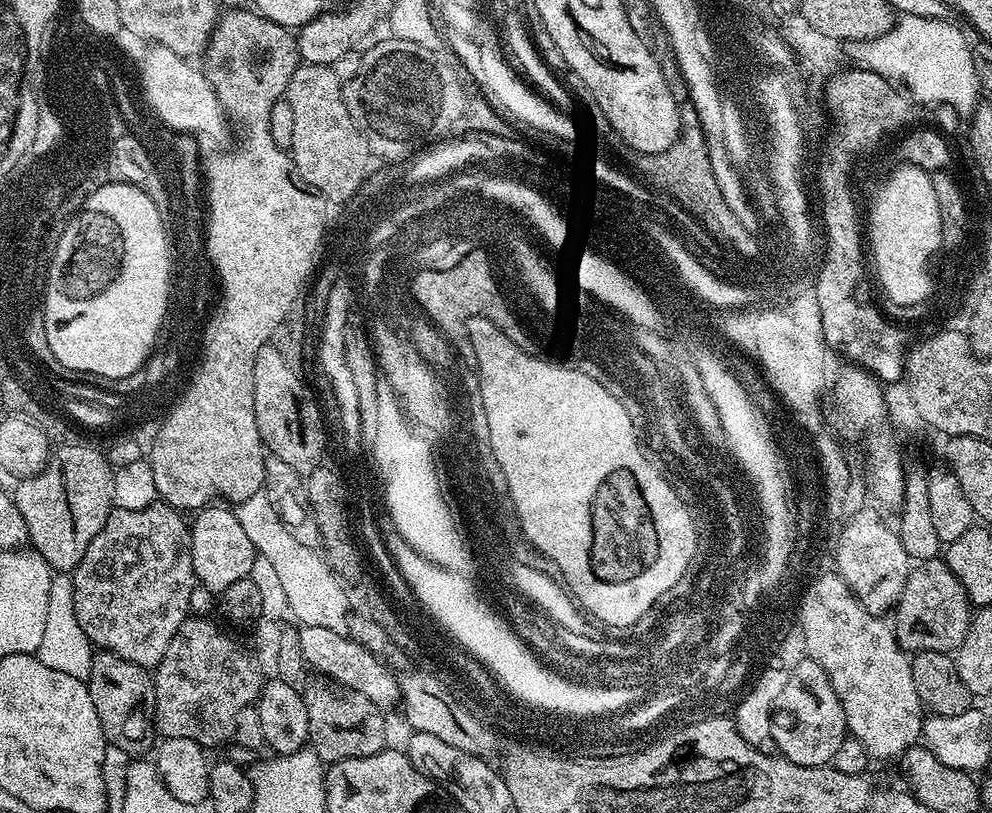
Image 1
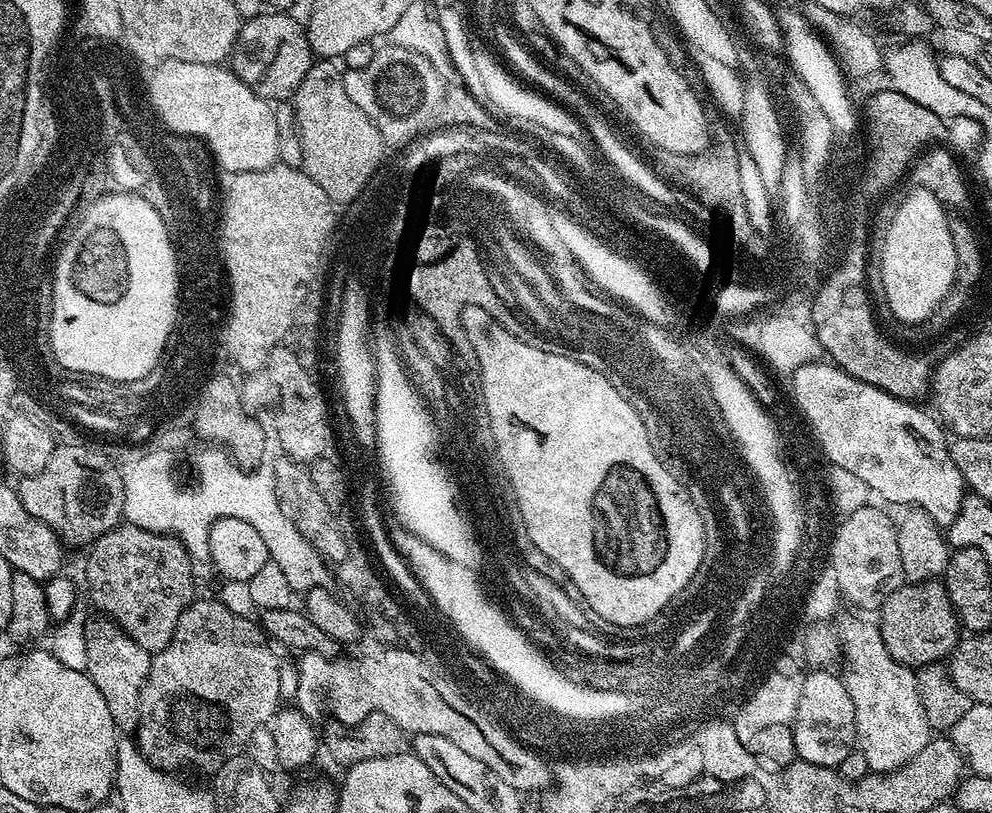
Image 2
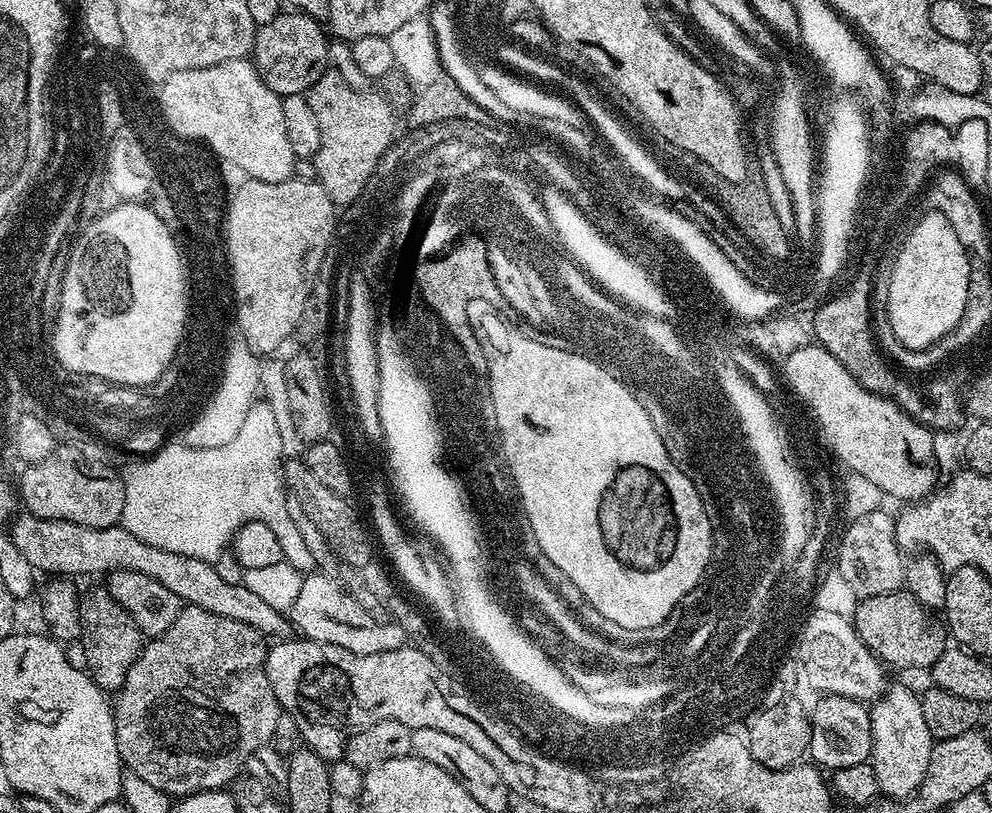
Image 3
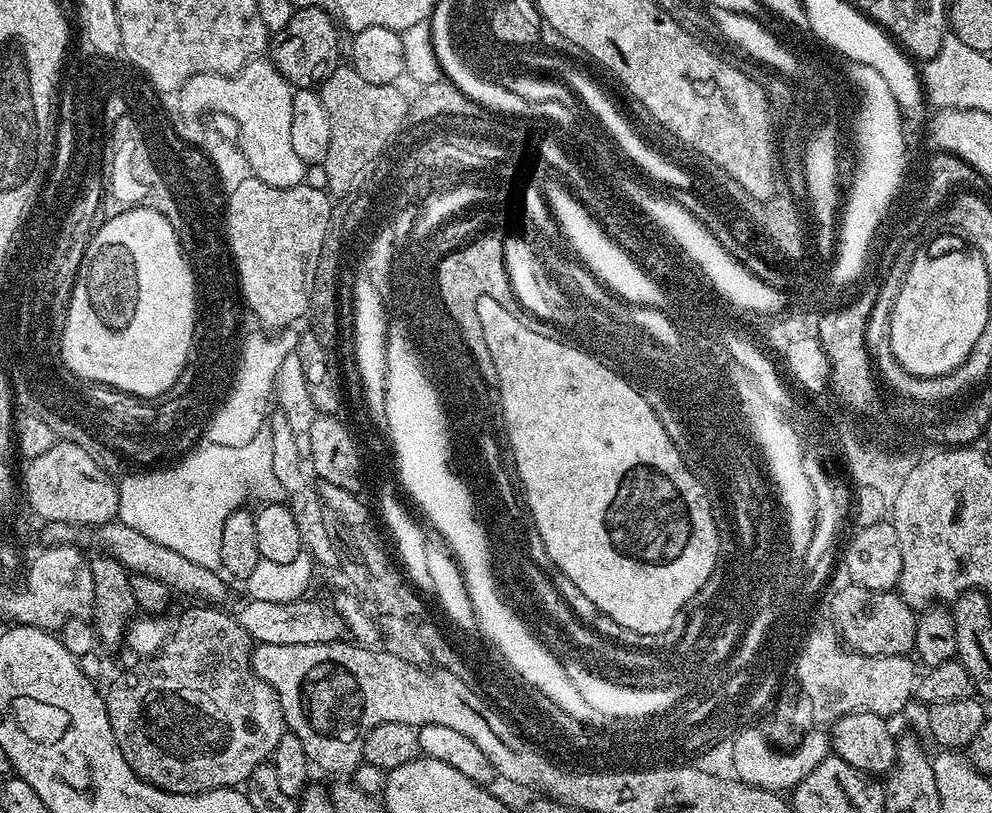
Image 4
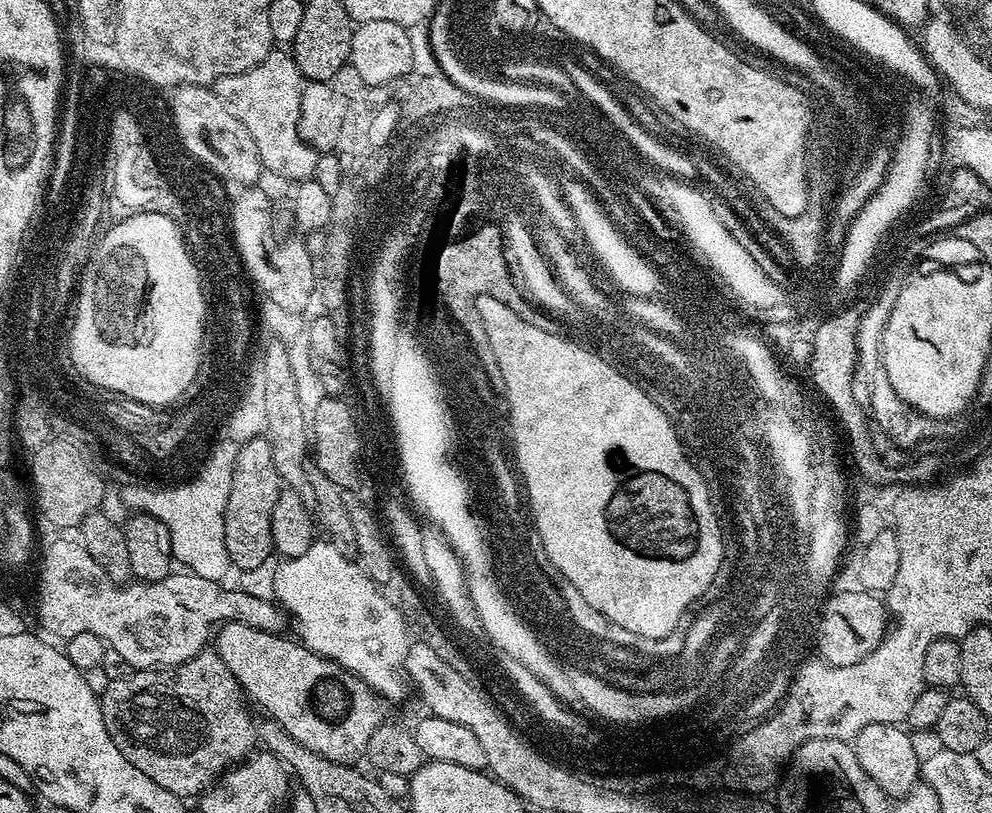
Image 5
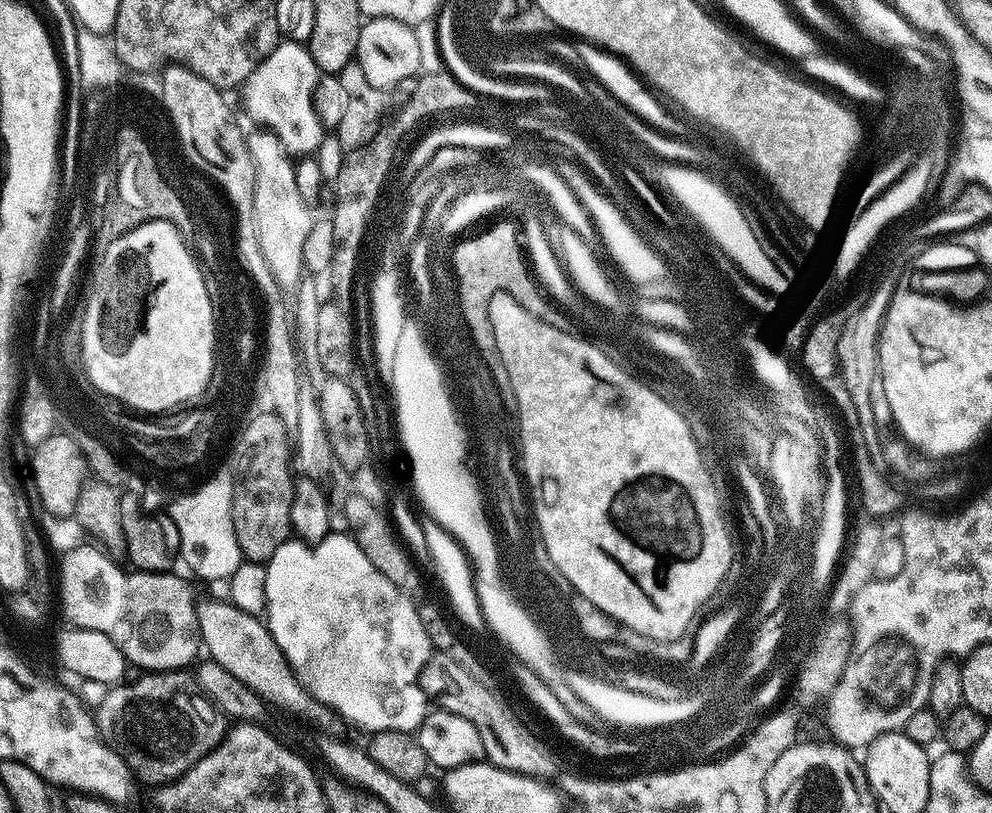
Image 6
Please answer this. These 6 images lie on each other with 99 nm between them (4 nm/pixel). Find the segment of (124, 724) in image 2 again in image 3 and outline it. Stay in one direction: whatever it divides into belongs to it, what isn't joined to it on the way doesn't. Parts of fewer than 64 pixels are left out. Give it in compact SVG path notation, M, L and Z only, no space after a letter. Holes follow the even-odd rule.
M107 587L92 588L83 593L80 609L82 610L82 630L79 644L85 648L87 673L105 693L115 694L126 682L130 666L140 656L140 649L146 643L146 637L140 631L138 622L108 592Z

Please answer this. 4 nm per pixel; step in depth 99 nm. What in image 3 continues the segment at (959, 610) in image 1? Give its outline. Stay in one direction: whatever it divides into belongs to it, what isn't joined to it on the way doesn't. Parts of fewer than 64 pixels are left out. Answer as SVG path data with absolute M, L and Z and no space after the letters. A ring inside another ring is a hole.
M907 590L866 596L855 605L855 611L856 632L861 642L889 669L924 668L928 670L934 662L938 662L938 658L944 652L945 625Z

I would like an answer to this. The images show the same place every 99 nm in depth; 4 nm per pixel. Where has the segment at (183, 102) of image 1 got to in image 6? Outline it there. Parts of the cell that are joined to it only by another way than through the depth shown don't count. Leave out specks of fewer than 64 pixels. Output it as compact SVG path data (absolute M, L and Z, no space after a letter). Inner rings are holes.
M281 39L280 43L274 46L274 50L270 50L268 57L244 79L242 85L244 108L248 111L249 118L256 123L256 126L272 132L282 142L285 152L296 158L308 158L316 154L326 135L325 126L315 112L312 101L316 83L320 80L321 75L322 73L316 67L314 58L304 44Z

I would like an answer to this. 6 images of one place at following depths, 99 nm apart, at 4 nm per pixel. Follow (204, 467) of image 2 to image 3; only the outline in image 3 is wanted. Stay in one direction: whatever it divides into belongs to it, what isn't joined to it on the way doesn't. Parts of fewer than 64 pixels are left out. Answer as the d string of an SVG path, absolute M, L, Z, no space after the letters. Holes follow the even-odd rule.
M268 402L257 403L252 411L245 415L245 422L242 424L242 428L238 430L236 436L227 440L224 446L215 446L214 449L195 449L193 445L185 442L179 442L179 444L168 442L163 447L153 451L147 458L133 459L133 464L128 469L123 469L122 472L124 481L124 505L120 515L122 527L136 538L141 539L142 542L149 543L150 546L158 547L160 550L173 551L174 554L184 554L187 557L198 558L202 562L215 565L226 544L226 536L224 540L224 524L229 524L229 529L235 530L250 522L266 522L266 526L270 526L270 530L274 530L274 534L282 546L284 559L287 560L288 564L294 566L299 572L311 573L316 568L314 557L311 556L310 549L307 548L306 542L302 538L302 533L298 531L298 526L294 526L294 518L290 518L290 510L288 509L290 496L286 491L282 475L282 455L280 456L280 447L283 446L284 440L280 437L280 420L276 417L276 412L271 406L273 405Z

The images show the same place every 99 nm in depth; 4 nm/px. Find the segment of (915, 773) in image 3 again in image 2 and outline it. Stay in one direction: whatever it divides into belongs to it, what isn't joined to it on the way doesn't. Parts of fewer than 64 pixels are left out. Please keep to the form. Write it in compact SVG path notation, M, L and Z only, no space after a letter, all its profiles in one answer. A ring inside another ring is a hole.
M848 618L845 630L838 639L838 646L844 651L844 664L848 673L842 679L854 702L856 743L858 750L866 754L868 771L872 774L887 774L910 762L927 746L930 729L922 702L918 698L916 673L891 656L880 637L880 629L868 620Z

